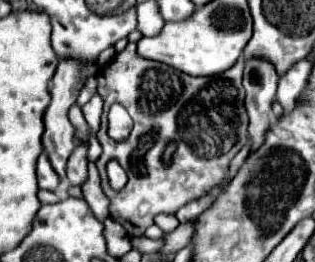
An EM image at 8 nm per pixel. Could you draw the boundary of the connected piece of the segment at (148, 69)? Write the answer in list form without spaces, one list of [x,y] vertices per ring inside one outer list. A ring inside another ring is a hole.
[[[128,42],[128,46],[114,56],[114,60],[104,66],[96,80],[98,80],[98,94],[104,100],[102,112],[102,126],[98,132],[98,140],[102,144],[102,156],[98,158],[96,166],[102,178],[102,190],[110,198],[110,218],[122,224],[130,236],[142,236],[148,226],[152,226],[152,218],[160,212],[174,214],[180,206],[198,200],[210,194],[226,176],[232,158],[238,150],[248,142],[248,114],[244,108],[244,86],[242,86],[242,72],[244,72],[244,56],[226,72],[210,78],[194,78],[184,72],[178,72],[166,64],[152,62],[140,58],[136,54],[136,44]],[[108,100],[122,104],[134,120],[134,128],[124,144],[116,144],[116,140],[106,136],[106,114],[108,114]],[[110,160],[118,160],[120,166],[128,174],[128,184],[116,192],[110,188],[106,178],[106,164]]]

